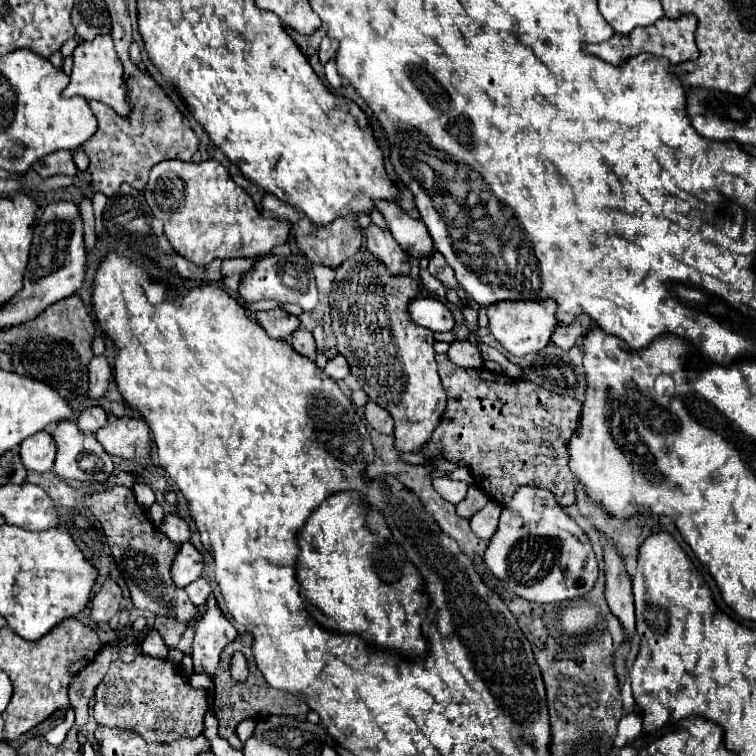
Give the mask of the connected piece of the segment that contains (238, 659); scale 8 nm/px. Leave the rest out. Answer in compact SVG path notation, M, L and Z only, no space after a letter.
M235 654L233 660L230 662L230 674L231 677L237 681L245 680L247 678L247 662L245 662L245 656L243 654Z

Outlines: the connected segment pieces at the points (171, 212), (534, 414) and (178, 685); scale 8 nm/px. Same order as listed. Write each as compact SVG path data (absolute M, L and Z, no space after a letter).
M163 160L157 166L153 166L143 194L153 216L163 222L165 236L171 242L173 250L197 266L207 266L215 258L223 260L235 256L243 258L263 256L269 254L275 246L285 244L289 238L289 228L291 228L289 222L261 216L253 198L231 180L227 168L223 168L217 160L205 160L205 162Z
M437 354L437 364L447 392L447 410L419 454L429 462L439 454L455 464L467 462L475 486L501 506L523 484L545 486L557 496L561 506L573 506L579 480L569 468L567 442L579 426L581 402L553 394L531 380L507 378L485 368L457 368L447 354Z
M139 654L131 664L115 660L95 692L95 722L99 726L139 732L145 742L169 744L179 738L197 738L210 698L205 689L191 688L169 660Z

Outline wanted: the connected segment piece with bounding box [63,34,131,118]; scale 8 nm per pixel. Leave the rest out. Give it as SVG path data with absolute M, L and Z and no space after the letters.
M101 34L91 42L81 42L75 52L73 52L73 72L71 72L71 82L65 88L65 96L83 96L85 100L99 100L107 106L111 106L119 116L127 118L131 114L131 102L125 86L125 76L123 76L123 64L115 52L113 40L109 34Z

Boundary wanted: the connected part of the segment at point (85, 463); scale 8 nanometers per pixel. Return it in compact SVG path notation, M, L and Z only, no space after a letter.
M63 420L53 428L53 438L57 444L57 458L55 458L55 472L67 480L91 480L91 482L107 482L109 474L113 472L111 456L103 450L93 434L81 432L73 420Z

